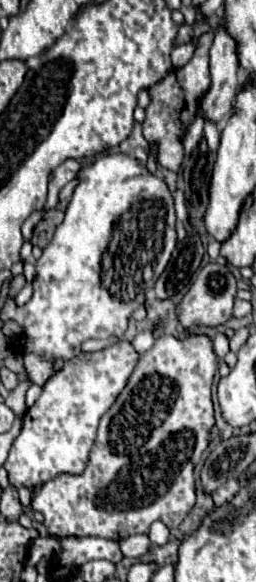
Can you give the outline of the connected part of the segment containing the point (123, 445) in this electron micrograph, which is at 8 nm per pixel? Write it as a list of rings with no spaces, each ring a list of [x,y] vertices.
[[[169,335],[159,337],[155,341],[155,345],[147,353],[141,355],[141,359],[139,359],[133,375],[129,377],[127,387],[117,397],[115,405],[101,417],[97,441],[95,441],[95,445],[91,449],[91,459],[89,459],[89,465],[83,471],[83,475],[59,475],[59,477],[43,483],[39,491],[35,489],[33,499],[31,499],[31,509],[43,513],[47,533],[51,537],[57,537],[57,539],[59,537],[89,537],[89,535],[95,535],[95,537],[103,537],[103,539],[121,541],[121,539],[125,539],[129,535],[135,535],[135,533],[147,533],[153,521],[163,521],[169,529],[177,527],[187,517],[187,513],[191,511],[191,507],[195,505],[193,469],[195,469],[201,453],[207,449],[209,435],[211,435],[211,429],[215,425],[213,403],[211,403],[211,385],[213,385],[215,371],[217,371],[217,355],[213,351],[213,343],[211,343],[209,337],[187,337],[187,339],[177,339],[177,337],[169,337]]]

